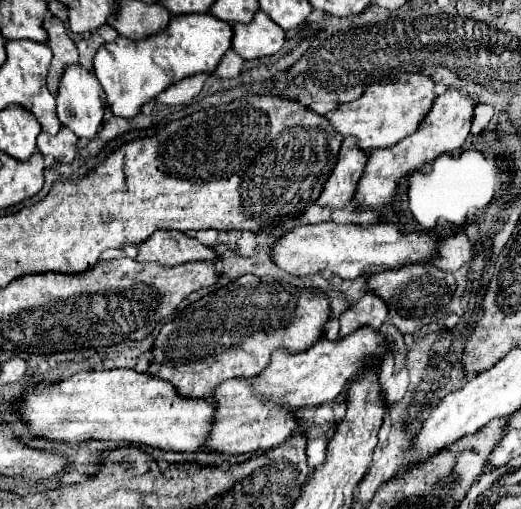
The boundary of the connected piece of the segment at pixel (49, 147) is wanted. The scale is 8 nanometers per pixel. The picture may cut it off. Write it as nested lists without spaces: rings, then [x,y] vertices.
[[[61,127],[61,131],[55,137],[49,137],[47,133],[39,133],[37,149],[43,155],[51,155],[57,163],[71,163],[77,151],[77,137],[65,127]]]

